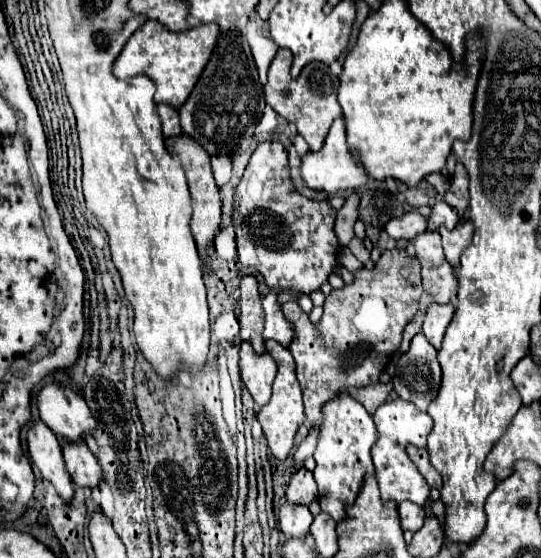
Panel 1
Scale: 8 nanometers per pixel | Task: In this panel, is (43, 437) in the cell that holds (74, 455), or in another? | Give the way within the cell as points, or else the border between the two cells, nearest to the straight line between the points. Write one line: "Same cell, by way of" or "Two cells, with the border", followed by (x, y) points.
Two cells, with the border (61, 440), (62, 453), (66, 464), (66, 469), (67, 472), (69, 472), (70, 477), (72, 478), (72, 483), (74, 487)

